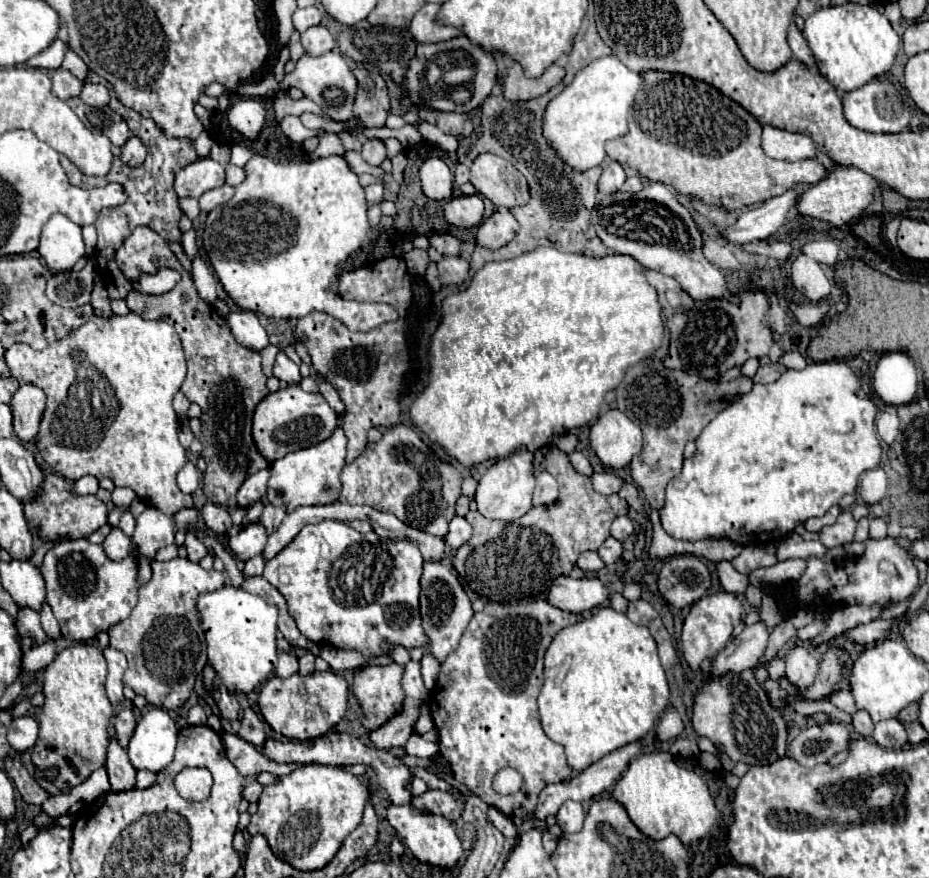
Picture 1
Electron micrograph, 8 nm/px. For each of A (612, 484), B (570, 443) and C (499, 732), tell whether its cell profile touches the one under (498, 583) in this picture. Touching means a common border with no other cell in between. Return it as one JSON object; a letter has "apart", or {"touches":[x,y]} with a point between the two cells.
{"A":{"touches":[598,491]},"B":{"touches":[560,449]},"C":{"touches":[514,602]}}

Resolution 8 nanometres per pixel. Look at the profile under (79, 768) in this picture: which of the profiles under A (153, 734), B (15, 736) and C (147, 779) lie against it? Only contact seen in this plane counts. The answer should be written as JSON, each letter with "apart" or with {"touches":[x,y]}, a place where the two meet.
{"A":"apart","B":{"touches":[37,733]},"C":"apart"}

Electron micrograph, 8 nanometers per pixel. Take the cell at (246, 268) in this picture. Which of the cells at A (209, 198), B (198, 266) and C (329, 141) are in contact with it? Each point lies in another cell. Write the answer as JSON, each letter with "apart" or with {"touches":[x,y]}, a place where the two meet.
{"A":{"touches":[226,202]},"B":{"touches":[212,268]},"C":{"touches":[326,156]}}

